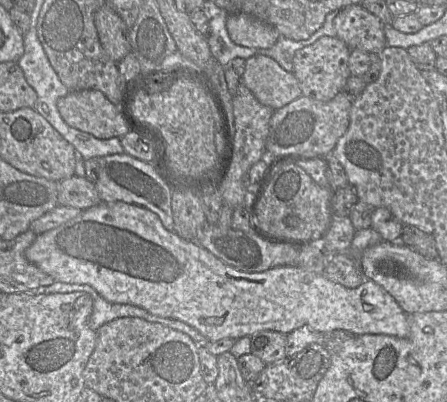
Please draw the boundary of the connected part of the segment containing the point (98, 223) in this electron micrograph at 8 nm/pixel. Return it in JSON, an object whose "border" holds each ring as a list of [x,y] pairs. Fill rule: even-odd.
{"border":[[[121,201],[113,203],[101,202],[96,206],[83,210],[77,217],[63,225],[38,235],[33,244],[25,251],[25,257],[30,263],[37,266],[41,271],[51,276],[57,282],[90,285],[102,298],[110,303],[130,304],[141,307],[149,313],[159,317],[182,321],[196,329],[211,342],[216,342],[221,339],[237,340],[243,337],[250,337],[263,330],[276,331],[287,335],[301,327],[308,327],[321,334],[334,330],[344,330],[351,332],[355,336],[384,334],[398,338],[406,338],[410,332],[408,315],[384,288],[372,280],[366,280],[359,287],[349,289],[329,280],[324,274],[318,275],[292,265],[275,267],[264,272],[242,272],[218,259],[196,241],[182,239],[176,233],[167,231],[159,217],[150,210]]]}

